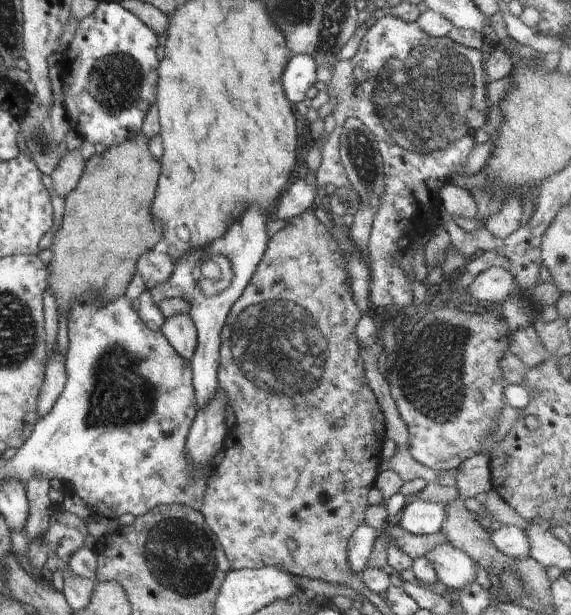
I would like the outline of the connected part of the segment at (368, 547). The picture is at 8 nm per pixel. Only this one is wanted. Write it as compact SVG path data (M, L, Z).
M366 523L352 532L348 542L348 565L354 573L361 574L367 567L376 537L376 530Z

